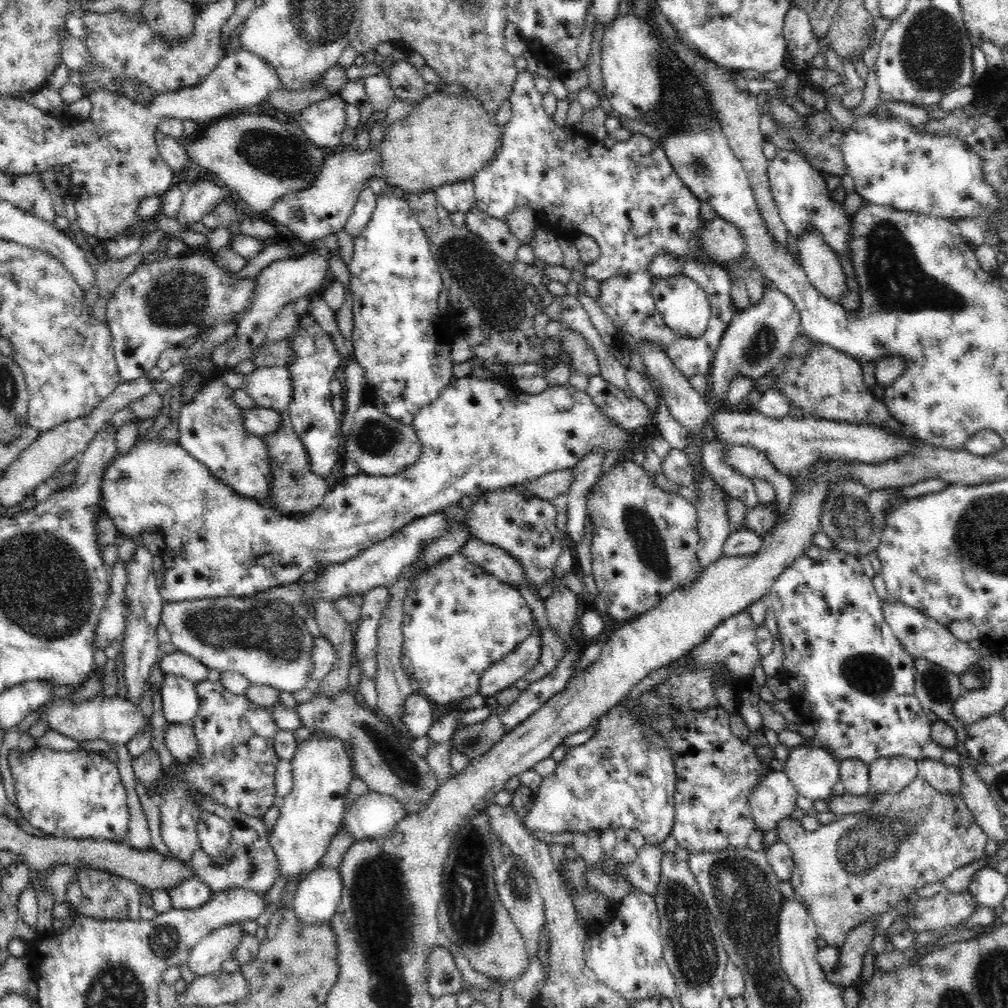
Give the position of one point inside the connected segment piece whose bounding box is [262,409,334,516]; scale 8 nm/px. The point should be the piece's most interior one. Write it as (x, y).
(295, 490)

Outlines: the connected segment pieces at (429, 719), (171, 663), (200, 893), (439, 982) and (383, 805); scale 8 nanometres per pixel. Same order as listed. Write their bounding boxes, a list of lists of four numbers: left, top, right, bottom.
[[401,693,437,742],[157,650,209,683],[168,875,212,909],[428,947,466,999],[338,791,406,841]]

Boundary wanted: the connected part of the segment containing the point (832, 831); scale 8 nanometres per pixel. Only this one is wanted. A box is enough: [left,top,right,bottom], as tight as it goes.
[775,775,989,948]

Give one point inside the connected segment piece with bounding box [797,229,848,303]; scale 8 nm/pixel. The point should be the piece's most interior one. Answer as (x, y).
(822, 266)

